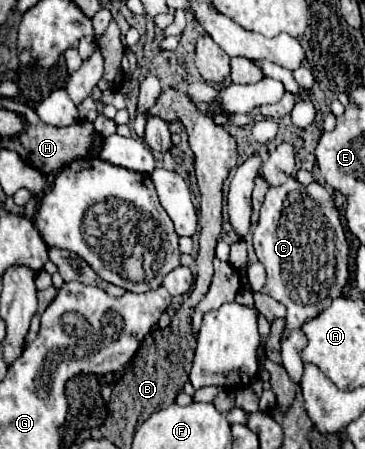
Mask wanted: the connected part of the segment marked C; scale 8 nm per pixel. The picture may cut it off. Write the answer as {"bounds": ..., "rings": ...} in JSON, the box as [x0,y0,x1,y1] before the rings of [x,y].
{"bounds":[253,177,349,383],"rings":[[[295,177],[279,187],[269,187],[259,223],[253,231],[253,247],[257,259],[267,269],[263,291],[287,307],[285,327],[289,335],[281,343],[281,357],[291,381],[301,383],[303,363],[299,351],[307,345],[301,325],[329,307],[335,297],[341,297],[349,277],[349,245],[329,191],[315,181],[311,185],[301,185]]]}

